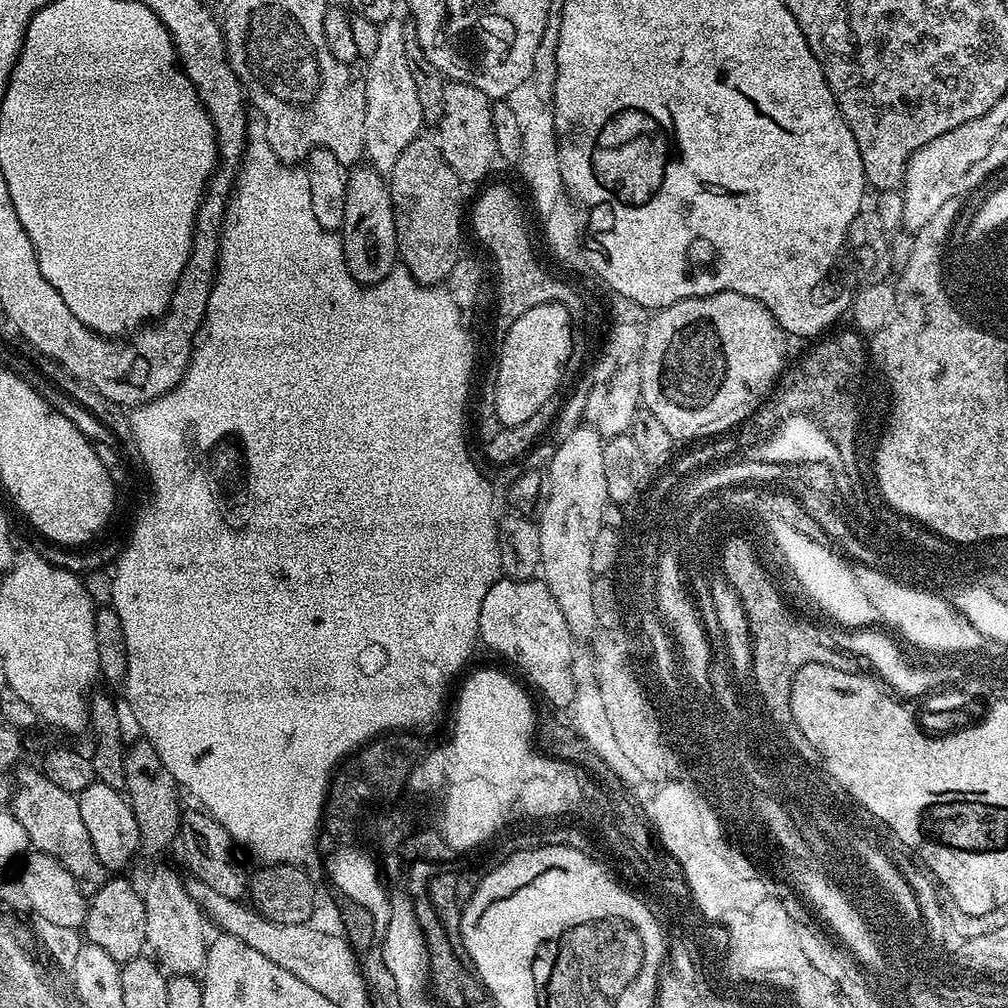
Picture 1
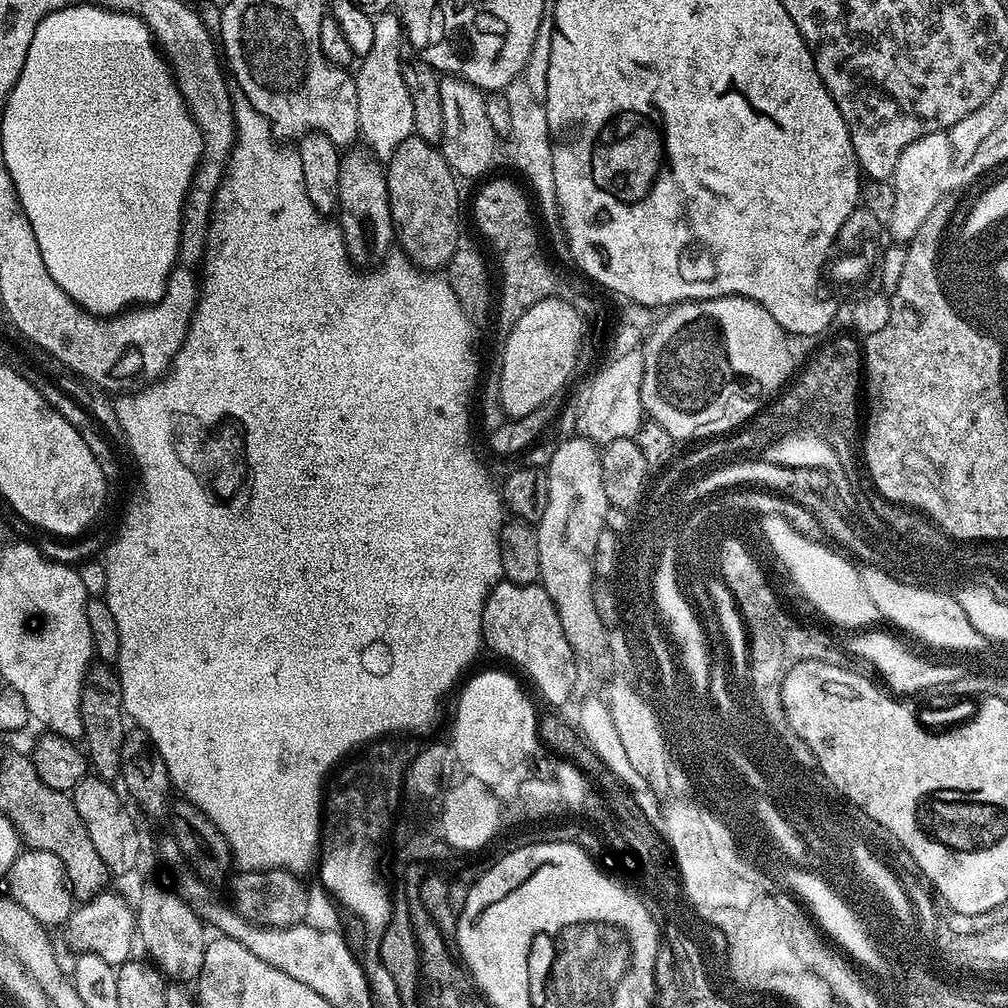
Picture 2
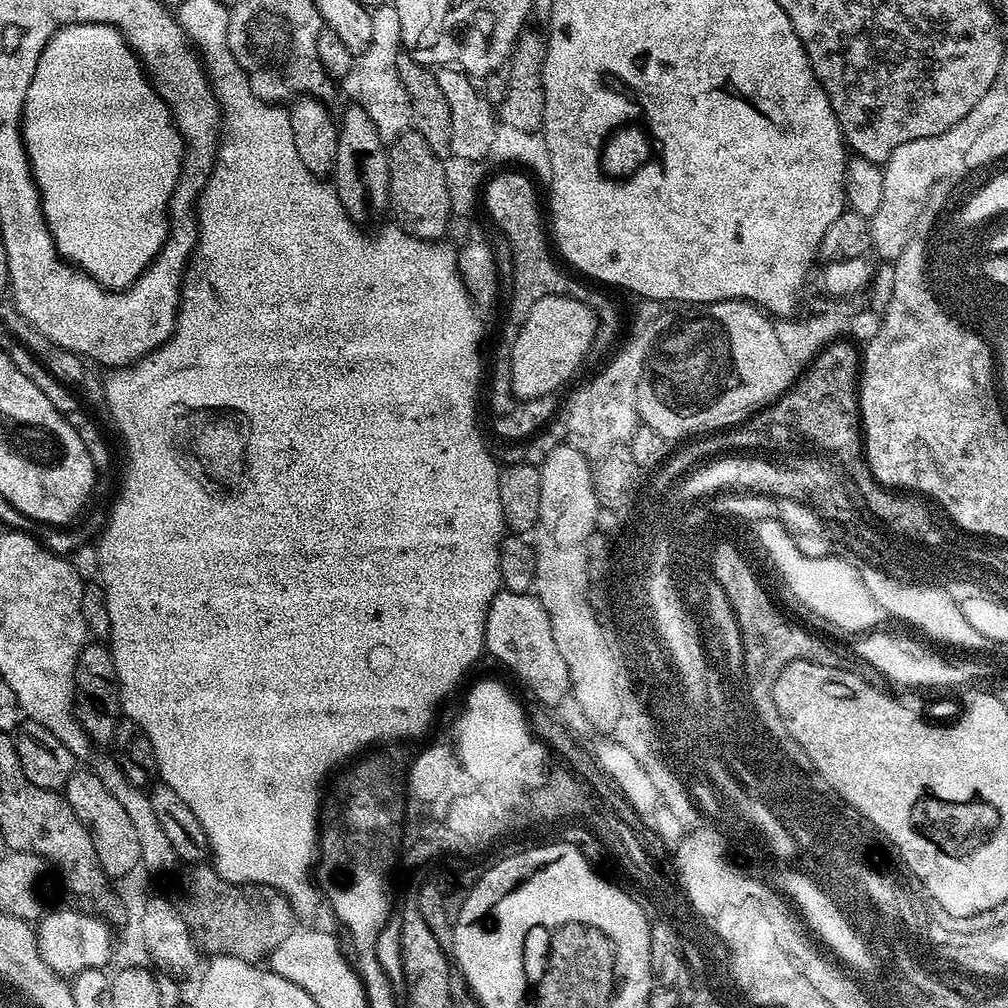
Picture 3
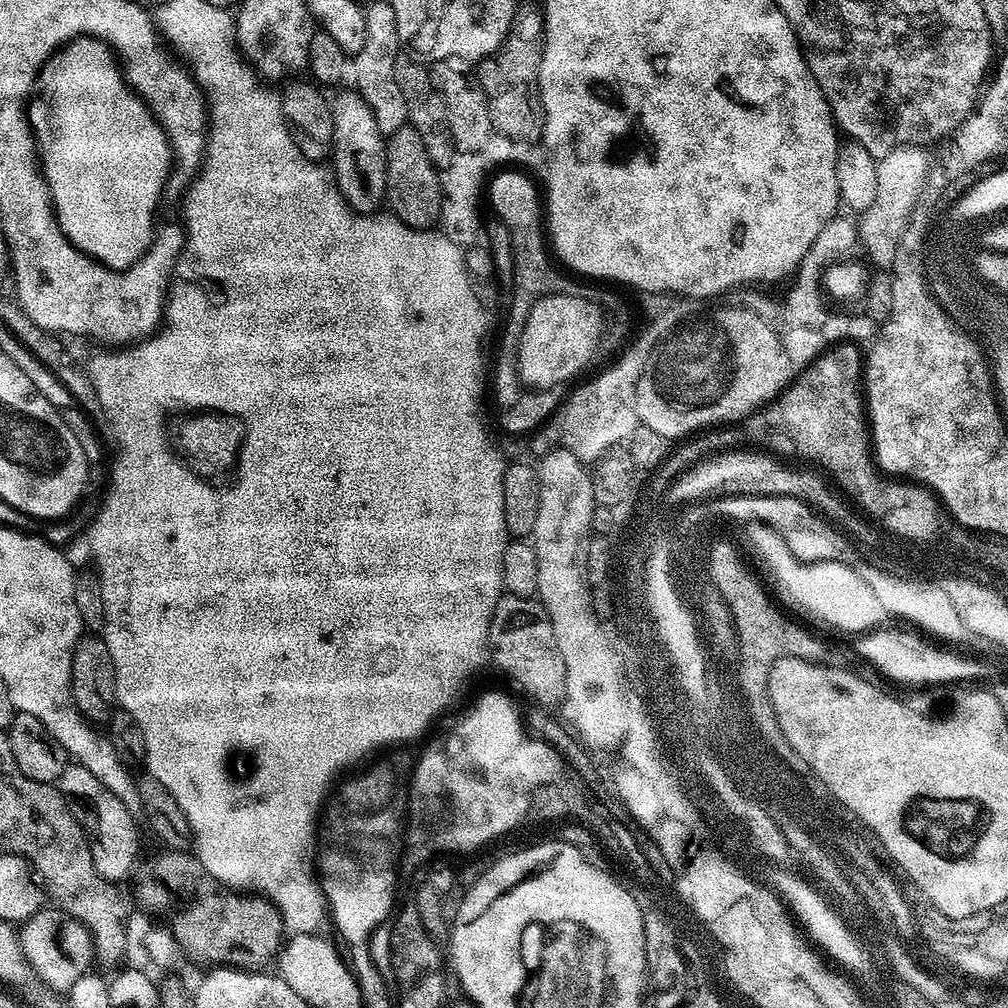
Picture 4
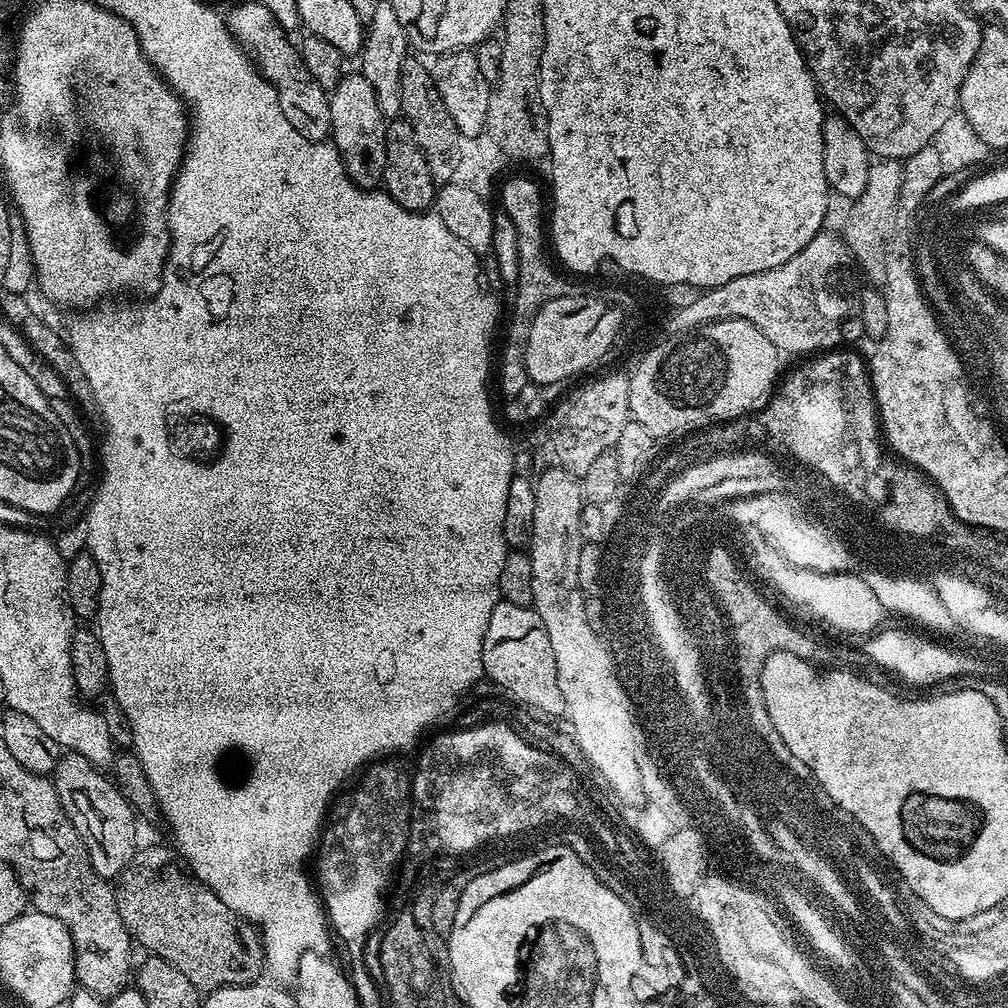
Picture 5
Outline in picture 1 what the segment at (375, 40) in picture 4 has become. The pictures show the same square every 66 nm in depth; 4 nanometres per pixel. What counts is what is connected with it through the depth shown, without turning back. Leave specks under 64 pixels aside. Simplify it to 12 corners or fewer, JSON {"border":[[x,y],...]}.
{"border":[[404,20],[380,25],[362,72],[364,156],[390,174],[426,121]]}

